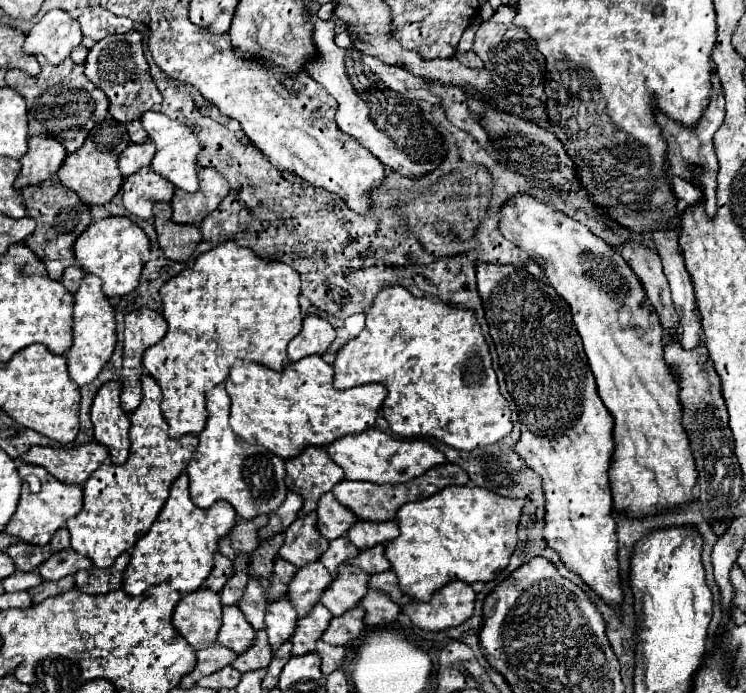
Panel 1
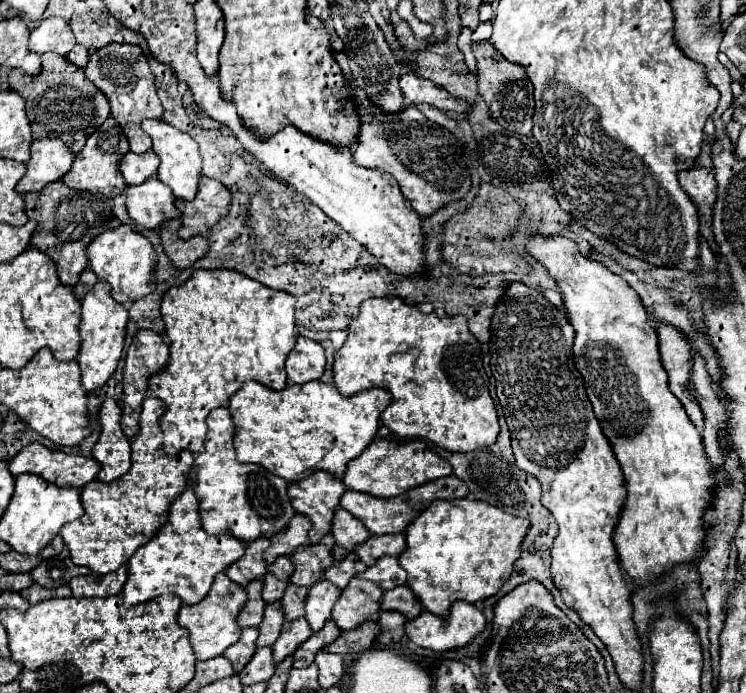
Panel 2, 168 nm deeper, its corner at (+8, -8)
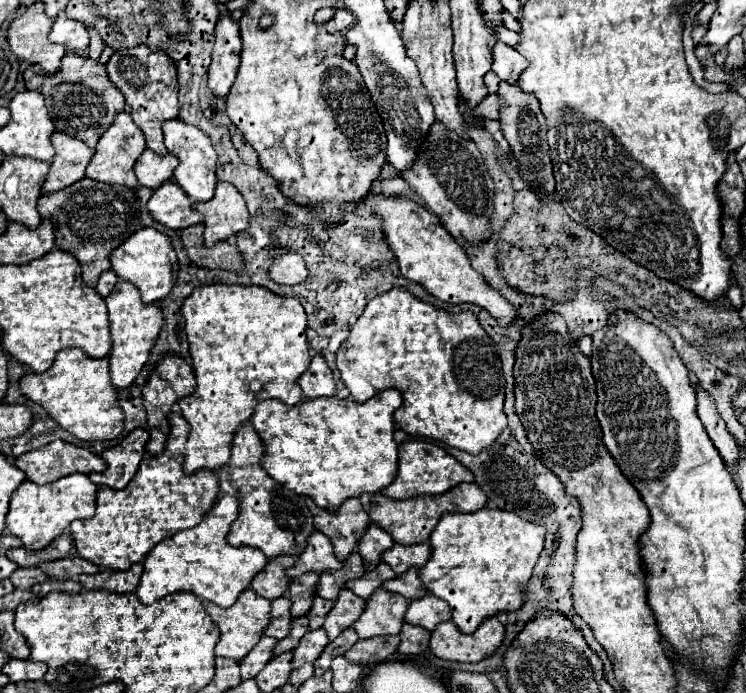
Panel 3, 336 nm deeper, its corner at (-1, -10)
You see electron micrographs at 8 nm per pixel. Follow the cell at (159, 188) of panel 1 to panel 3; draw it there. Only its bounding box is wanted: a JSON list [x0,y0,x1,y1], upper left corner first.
[148,180,204,230]

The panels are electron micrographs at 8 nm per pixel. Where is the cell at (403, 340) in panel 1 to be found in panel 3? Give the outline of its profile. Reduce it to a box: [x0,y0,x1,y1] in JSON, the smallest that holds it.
[336,288,506,454]

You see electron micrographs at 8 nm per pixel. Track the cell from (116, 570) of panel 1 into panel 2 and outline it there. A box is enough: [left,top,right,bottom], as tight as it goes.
[69,566,127,598]

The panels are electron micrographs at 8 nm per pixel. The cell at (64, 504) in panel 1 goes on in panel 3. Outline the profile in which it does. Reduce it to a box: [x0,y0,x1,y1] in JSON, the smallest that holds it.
[6,474,98,550]

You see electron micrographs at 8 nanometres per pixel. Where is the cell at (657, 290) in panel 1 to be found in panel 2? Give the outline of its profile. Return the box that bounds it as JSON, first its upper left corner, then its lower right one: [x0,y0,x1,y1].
[657,322,703,428]

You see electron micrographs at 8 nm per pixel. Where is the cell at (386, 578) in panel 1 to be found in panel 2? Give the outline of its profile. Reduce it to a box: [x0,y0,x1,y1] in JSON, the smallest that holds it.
[381,586,423,618]

